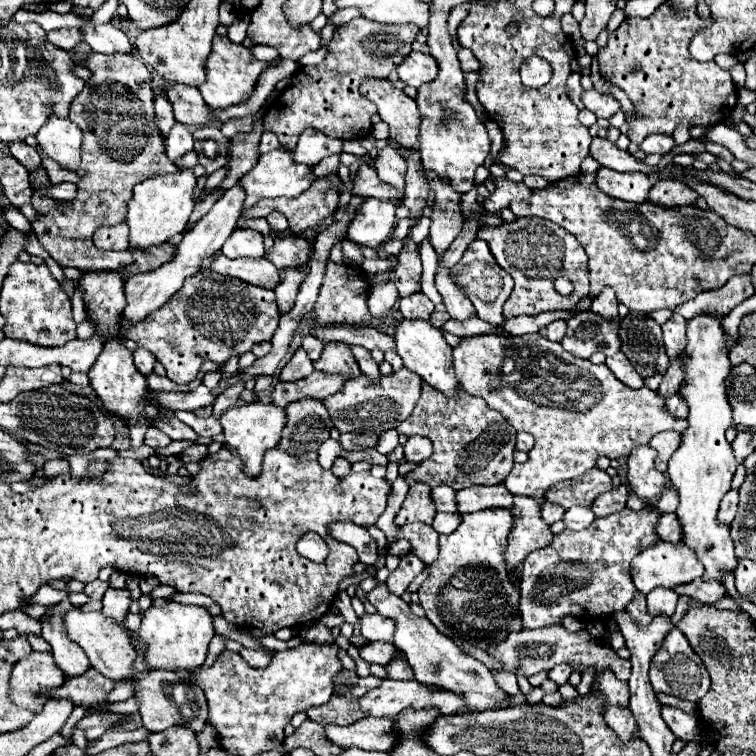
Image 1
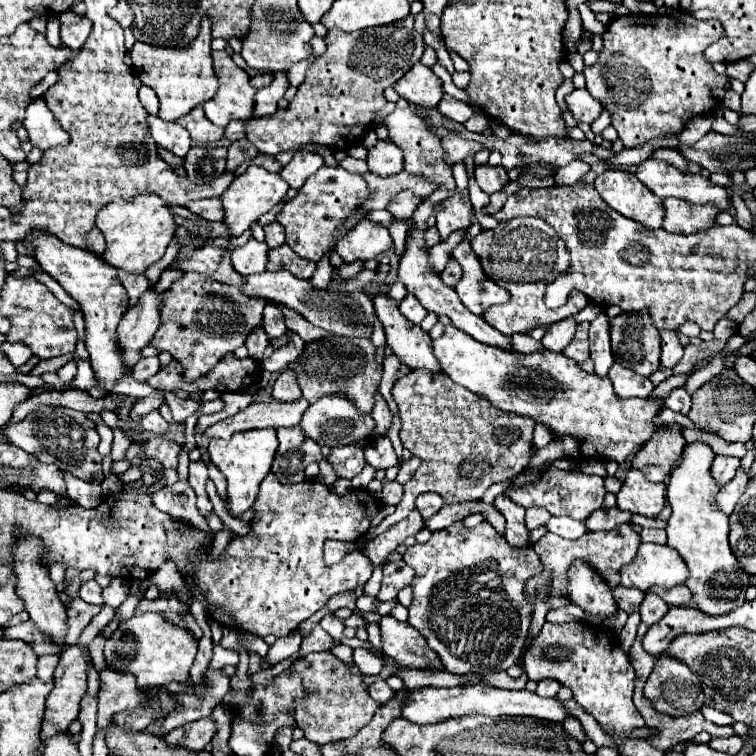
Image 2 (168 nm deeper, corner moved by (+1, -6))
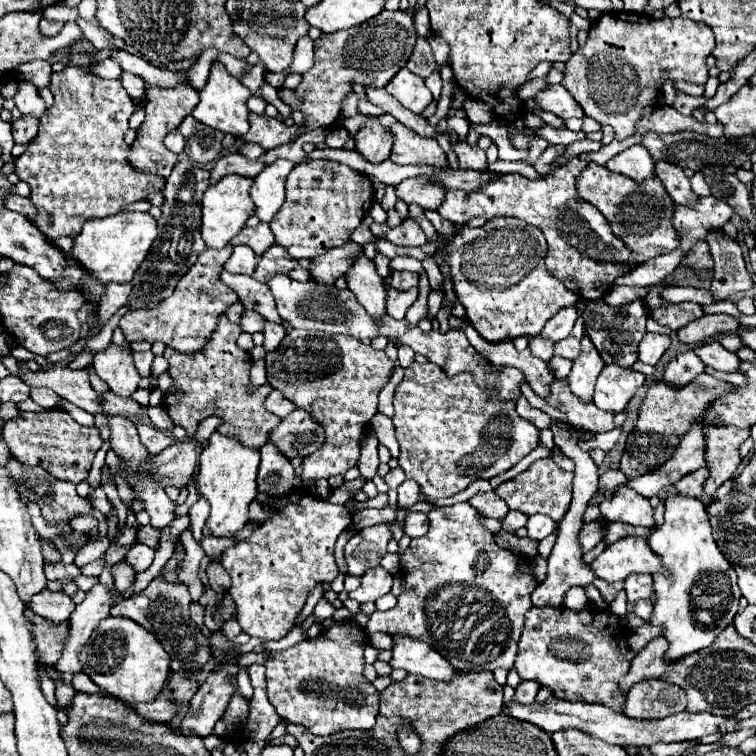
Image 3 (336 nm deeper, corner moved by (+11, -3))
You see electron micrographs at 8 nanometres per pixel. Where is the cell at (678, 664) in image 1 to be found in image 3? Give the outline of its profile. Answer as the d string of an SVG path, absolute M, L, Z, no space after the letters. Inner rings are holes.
M653 679L629 689L623 713L631 719L663 719L685 711L685 705L685 693L677 685Z

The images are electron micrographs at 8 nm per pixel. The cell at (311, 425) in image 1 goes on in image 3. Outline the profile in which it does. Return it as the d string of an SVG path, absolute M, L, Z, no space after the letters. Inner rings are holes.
M269 441L259 451L261 463L257 473L257 491L269 497L283 497L295 493L301 487L301 479L295 475L289 459L285 459Z

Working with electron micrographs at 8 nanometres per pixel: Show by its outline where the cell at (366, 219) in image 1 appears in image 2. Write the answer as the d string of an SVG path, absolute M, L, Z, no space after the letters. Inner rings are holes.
M363 218L347 236L335 246L341 258L349 264L353 260L371 260L393 246L391 234L383 224Z

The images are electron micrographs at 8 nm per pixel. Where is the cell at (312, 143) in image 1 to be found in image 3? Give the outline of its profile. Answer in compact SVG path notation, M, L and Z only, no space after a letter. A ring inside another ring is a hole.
M277 159L253 179L251 199L255 203L255 215L259 217L259 221L269 223L273 215L281 209L285 199L285 179L293 165L293 161Z

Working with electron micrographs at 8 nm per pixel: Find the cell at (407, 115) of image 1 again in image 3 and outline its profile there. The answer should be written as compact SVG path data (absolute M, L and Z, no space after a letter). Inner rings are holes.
M397 123L391 127L395 135L395 145L391 151L391 161L397 165L435 165L447 167L447 155L435 139L421 137L409 127Z

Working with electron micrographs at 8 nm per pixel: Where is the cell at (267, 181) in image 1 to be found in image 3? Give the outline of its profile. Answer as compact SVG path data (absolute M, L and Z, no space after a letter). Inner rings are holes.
M227 175L217 185L211 185L205 191L201 201L201 211L203 211L201 237L207 247L223 249L245 227L245 221L253 215L253 201L249 199L251 185L253 185L251 179L245 179L241 175Z

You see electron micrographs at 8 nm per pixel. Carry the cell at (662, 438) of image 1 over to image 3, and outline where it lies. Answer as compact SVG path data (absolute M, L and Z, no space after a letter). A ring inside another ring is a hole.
M707 373L697 375L693 381L689 381L681 389L673 389L665 381L653 383L647 389L645 399L639 407L637 425L627 437L625 453L621 459L621 471L629 479L633 479L633 477L641 477L641 475L661 467L673 455L673 451L679 447L679 441L689 431L689 427L703 415L705 405L709 401L713 401L717 395L723 395L723 391L733 391L733 385L719 381Z

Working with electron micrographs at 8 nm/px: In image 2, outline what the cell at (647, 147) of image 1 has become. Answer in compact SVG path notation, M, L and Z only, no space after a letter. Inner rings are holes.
M657 148L651 152L653 160L663 160L663 162L671 162L673 166L679 166L679 170L687 170L687 162L685 158L679 154L679 150L675 148Z

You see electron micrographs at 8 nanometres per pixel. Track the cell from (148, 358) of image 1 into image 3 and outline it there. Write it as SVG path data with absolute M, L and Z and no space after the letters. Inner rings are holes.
M145 351L145 353L133 353L133 361L135 361L135 367L139 371L141 377L149 377L151 375L151 363L153 363L153 353L151 351Z

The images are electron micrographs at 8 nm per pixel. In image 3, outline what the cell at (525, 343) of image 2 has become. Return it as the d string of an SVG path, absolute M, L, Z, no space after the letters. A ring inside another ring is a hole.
M539 335L529 339L529 347L543 361L549 361L553 357L553 341L543 341L543 337L539 337Z

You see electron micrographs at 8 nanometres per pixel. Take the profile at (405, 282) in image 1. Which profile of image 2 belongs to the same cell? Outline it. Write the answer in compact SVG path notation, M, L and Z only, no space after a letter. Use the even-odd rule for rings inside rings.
M407 218L407 220L403 220L403 222L405 222L405 226L407 226L407 238L405 238L405 248L407 248L407 250L405 250L405 254L403 254L401 262L399 262L399 270L397 270L397 272L399 272L399 280L405 284L407 292L415 294L417 300L419 300L427 310L433 310L433 312L439 314L439 316L441 316L441 314L449 316L455 328L463 330L465 334L473 336L475 340L485 342L485 344L491 344L491 346L505 346L505 348L511 348L507 336L499 334L493 326L487 326L487 322L483 322L483 318L471 314L471 312L463 306L463 302L459 300L457 292L455 292L453 288L445 286L443 280L441 280L441 276L429 268L429 248L427 248L425 238L423 238L425 230L421 230L421 228L415 224L413 218Z

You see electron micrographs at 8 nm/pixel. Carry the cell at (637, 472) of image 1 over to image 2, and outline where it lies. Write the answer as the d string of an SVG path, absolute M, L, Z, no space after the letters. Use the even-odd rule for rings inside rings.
M631 468L627 472L627 478L623 482L623 488L617 492L617 508L621 510L629 510L629 512L637 512L637 514L643 514L647 518L655 518L665 506L665 484L655 484L655 482L649 482L641 470L635 470Z

